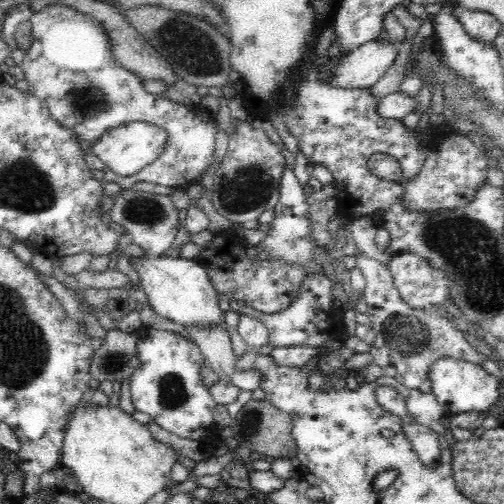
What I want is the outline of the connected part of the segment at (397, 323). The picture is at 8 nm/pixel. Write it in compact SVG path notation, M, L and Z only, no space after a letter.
M359 253L355 258L357 267L366 280L363 296L368 305L367 316L376 333L369 352L375 364L382 368L382 374L400 381L406 388L418 389L428 378L430 364L440 358L455 358L477 365L487 359L466 341L462 331L448 319L438 315L438 312L412 309L410 305L406 305L394 288L392 275L385 264Z

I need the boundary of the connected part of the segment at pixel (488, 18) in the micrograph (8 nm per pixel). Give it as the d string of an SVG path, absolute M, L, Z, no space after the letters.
M458 10L458 21L464 26L466 33L474 40L482 43L492 43L494 38L501 33L500 23L488 12Z

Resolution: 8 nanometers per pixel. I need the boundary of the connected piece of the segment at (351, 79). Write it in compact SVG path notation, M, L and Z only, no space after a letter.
M384 36L384 39L380 39L379 41L368 41L366 44L355 48L348 56L345 56L340 65L337 65L333 69L332 78L328 80L330 81L330 85L334 85L334 87L344 87L344 89L368 89L374 86L378 79L384 75L395 62L398 55L398 47L399 45L388 41L386 36Z

